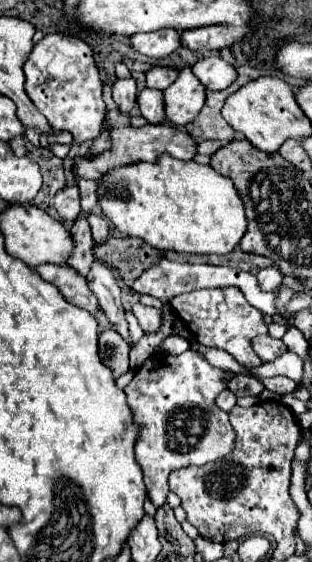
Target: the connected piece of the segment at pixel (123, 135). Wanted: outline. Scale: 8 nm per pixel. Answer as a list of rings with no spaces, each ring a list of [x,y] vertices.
[[[147,123],[143,127],[115,127],[115,129],[111,129],[111,137],[113,137],[113,147],[109,151],[101,153],[101,157],[93,157],[93,161],[83,161],[83,159],[75,161],[75,175],[89,177],[93,181],[101,181],[101,177],[115,167],[131,165],[131,163],[139,163],[139,161],[155,163],[159,159],[159,155],[163,155],[163,153],[169,153],[171,157],[177,157],[183,161],[191,161],[197,155],[197,143],[193,141],[193,137],[167,123],[165,125]]]

